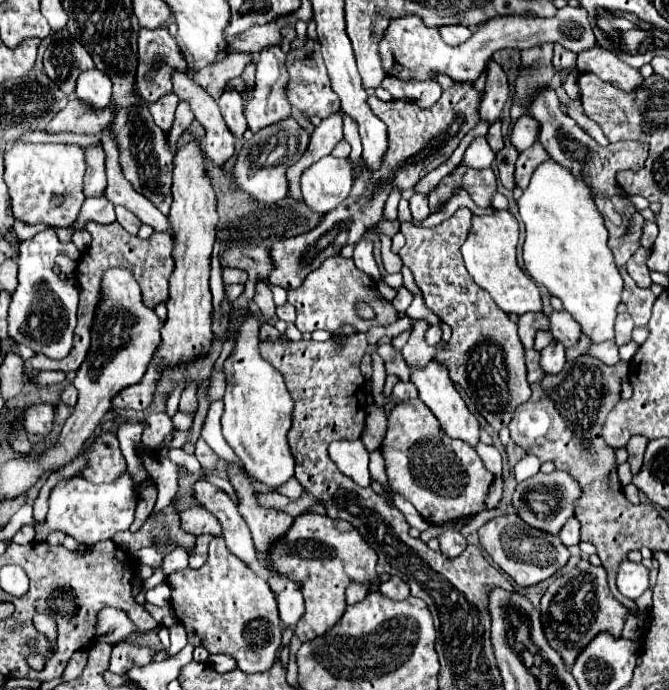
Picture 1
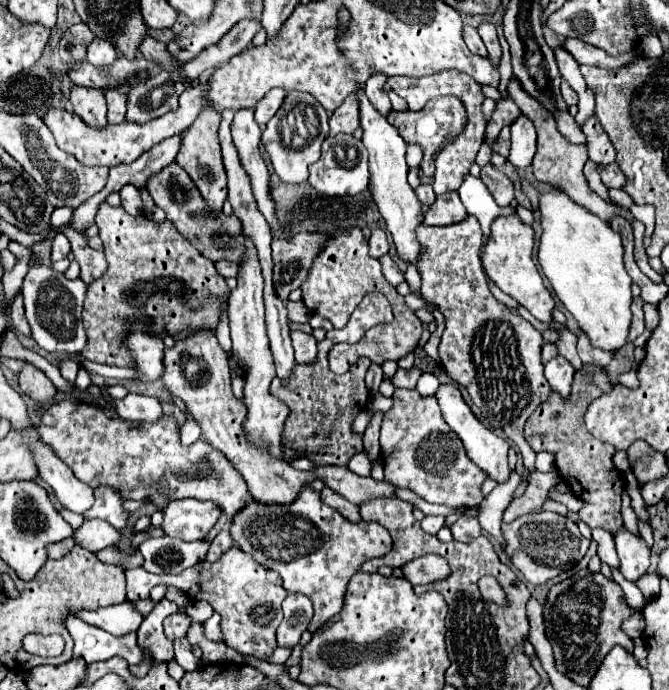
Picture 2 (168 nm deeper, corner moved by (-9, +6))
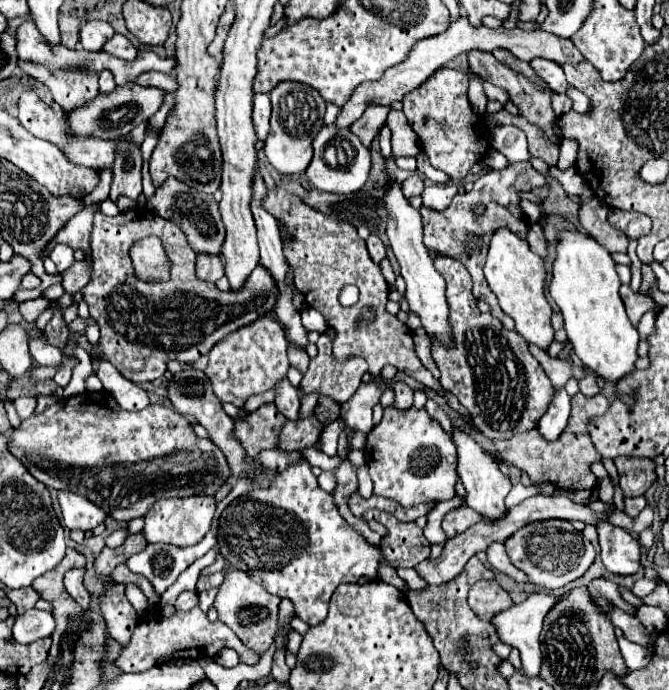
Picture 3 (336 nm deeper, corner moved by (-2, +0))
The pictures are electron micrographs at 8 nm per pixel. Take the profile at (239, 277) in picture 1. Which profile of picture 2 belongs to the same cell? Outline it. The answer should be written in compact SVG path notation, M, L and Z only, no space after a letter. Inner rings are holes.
M226 259L218 261L216 269L222 277L236 277L238 275L238 263L232 263L232 261L226 261Z

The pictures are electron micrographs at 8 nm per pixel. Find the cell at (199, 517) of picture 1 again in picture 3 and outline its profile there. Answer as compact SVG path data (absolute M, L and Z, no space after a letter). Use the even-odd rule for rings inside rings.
M185 497L185 499L161 499L153 505L151 513L145 517L145 539L147 543L169 543L189 547L201 541L201 537L209 531L215 513L215 499L213 497Z

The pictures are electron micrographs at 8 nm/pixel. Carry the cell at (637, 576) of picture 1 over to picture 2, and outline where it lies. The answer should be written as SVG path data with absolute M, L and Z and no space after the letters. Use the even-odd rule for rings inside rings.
M622 527L614 535L614 545L620 557L620 571L628 581L636 581L642 577L650 565L650 549L642 537L630 533Z

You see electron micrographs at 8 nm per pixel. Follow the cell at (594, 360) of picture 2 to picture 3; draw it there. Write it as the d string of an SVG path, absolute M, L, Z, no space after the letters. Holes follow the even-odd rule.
M583 367L583 371L587 371L587 375L579 381L579 389L581 389L581 393L583 393L583 395L593 397L593 395L597 395L597 393L599 393L597 373L595 373L593 369L589 369L589 367Z

